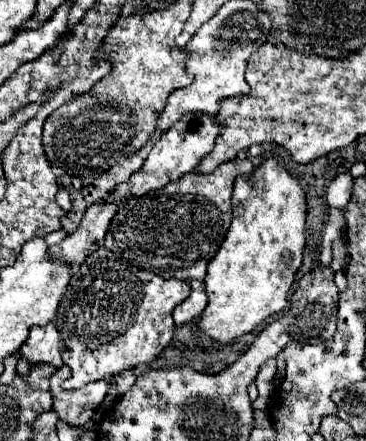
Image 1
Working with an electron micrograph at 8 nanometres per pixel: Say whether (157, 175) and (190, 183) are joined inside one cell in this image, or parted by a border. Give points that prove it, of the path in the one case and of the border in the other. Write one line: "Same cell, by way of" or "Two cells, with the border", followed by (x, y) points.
Two cells, with the border (122, 202), (127, 200), (127, 198), (141, 197), (150, 191), (161, 189), (168, 185), (168, 183), (177, 181), (182, 175), (196, 171)

